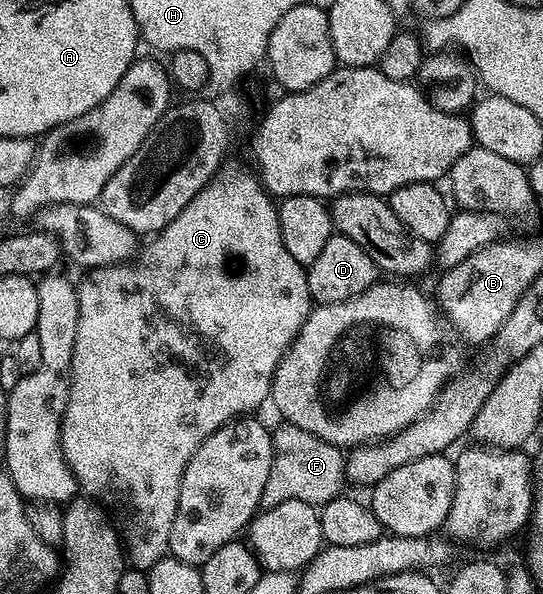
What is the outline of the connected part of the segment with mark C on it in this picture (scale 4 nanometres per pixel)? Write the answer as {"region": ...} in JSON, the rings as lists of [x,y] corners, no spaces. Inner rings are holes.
{"region":[[[250,168],[247,169],[227,169],[215,174],[211,178],[210,183],[201,190],[201,192],[193,198],[185,207],[185,211],[181,211],[181,215],[177,215],[177,219],[173,219],[173,223],[169,223],[164,229],[154,234],[150,238],[151,241],[147,246],[142,246],[141,252],[137,259],[130,263],[107,265],[99,268],[92,268],[87,278],[83,282],[78,282],[77,292],[77,339],[73,339],[73,359],[71,360],[71,386],[67,392],[67,406],[63,412],[63,422],[61,423],[61,431],[59,438],[61,439],[61,451],[67,466],[73,471],[75,482],[79,484],[80,490],[88,498],[94,499],[98,504],[102,505],[104,510],[109,514],[116,530],[118,540],[121,542],[125,561],[132,569],[146,571],[152,569],[161,558],[168,556],[169,553],[169,535],[173,531],[173,519],[177,515],[177,503],[179,502],[179,481],[183,478],[185,467],[189,463],[189,459],[193,459],[193,455],[197,451],[197,447],[201,447],[201,443],[209,435],[213,435],[213,431],[217,431],[227,421],[233,421],[236,417],[251,415],[256,412],[262,401],[266,402],[271,396],[271,377],[277,371],[277,367],[281,363],[281,359],[287,354],[287,349],[293,343],[293,339],[301,331],[301,327],[305,323],[305,319],[311,314],[313,302],[309,295],[309,283],[307,282],[307,271],[304,265],[297,263],[297,259],[293,259],[293,255],[289,255],[289,250],[283,245],[281,239],[281,223],[279,222],[279,206],[276,198],[272,197],[263,187],[263,182]]]}

